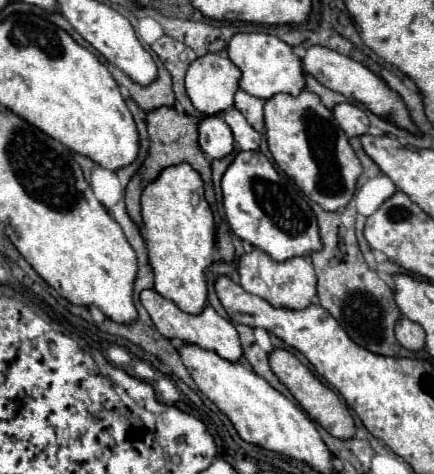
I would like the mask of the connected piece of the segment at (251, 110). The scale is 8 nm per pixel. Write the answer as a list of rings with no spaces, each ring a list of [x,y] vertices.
[[[237,91],[235,93],[235,109],[239,109],[243,113],[243,117],[255,127],[255,131],[263,131],[263,99],[259,97],[253,97],[245,91]]]

